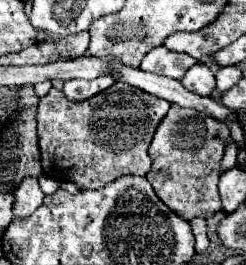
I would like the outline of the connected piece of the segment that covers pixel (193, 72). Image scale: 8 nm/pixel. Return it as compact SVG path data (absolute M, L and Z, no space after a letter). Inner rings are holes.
M196 63L192 69L188 69L188 73L180 79L180 83L198 95L210 95L212 89L216 87L214 75L204 63Z

